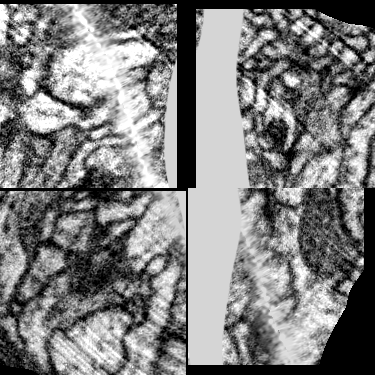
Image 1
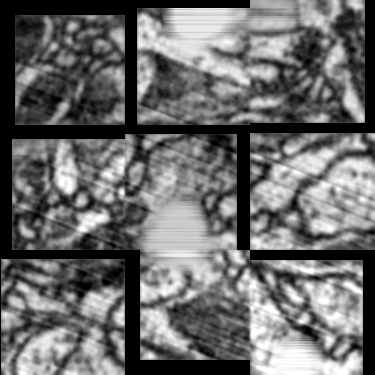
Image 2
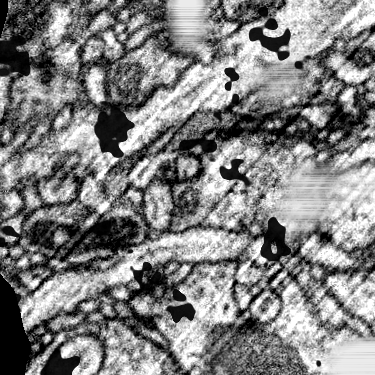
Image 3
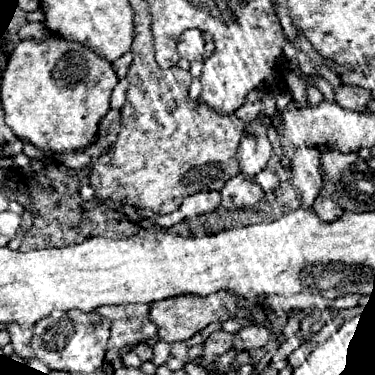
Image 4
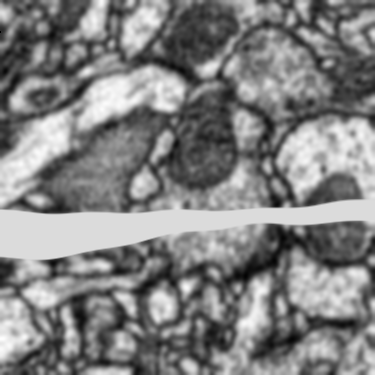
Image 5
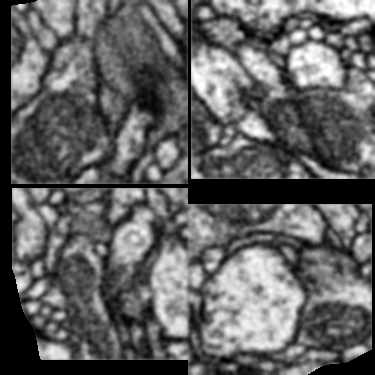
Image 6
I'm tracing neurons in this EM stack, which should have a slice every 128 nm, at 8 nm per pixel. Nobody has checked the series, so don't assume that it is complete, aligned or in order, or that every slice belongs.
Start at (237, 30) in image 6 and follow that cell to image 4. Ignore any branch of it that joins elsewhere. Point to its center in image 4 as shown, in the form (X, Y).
(250, 337)

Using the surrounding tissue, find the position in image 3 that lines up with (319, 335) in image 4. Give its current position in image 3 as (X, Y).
(31, 84)

